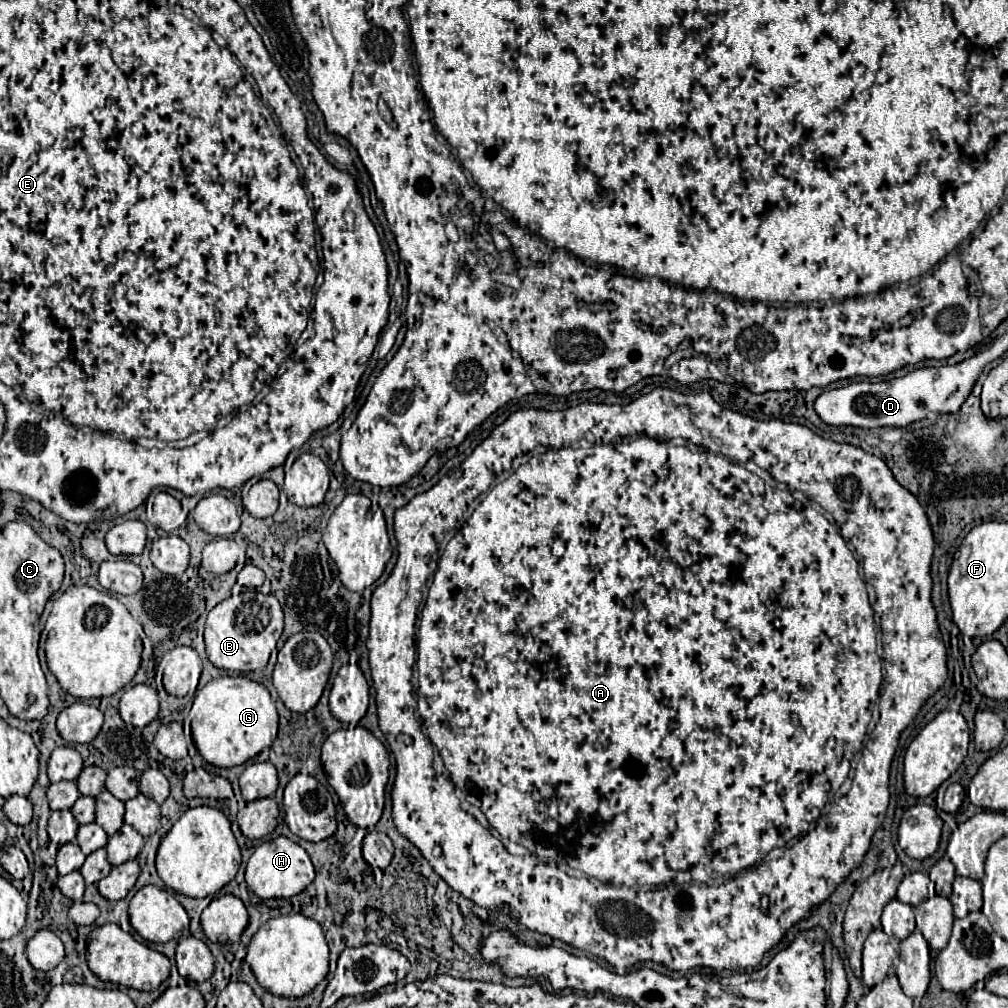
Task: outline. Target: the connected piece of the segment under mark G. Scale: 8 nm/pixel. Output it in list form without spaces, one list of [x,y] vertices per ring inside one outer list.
[[[217,677],[213,681],[209,681],[193,699],[193,707],[189,711],[189,719],[191,719],[191,731],[193,731],[193,743],[197,747],[197,751],[201,753],[201,757],[215,765],[215,767],[235,767],[235,765],[243,765],[249,759],[257,757],[265,747],[271,747],[273,739],[277,737],[279,717],[275,703],[271,701],[269,691],[265,689],[265,685],[255,683],[247,677]]]

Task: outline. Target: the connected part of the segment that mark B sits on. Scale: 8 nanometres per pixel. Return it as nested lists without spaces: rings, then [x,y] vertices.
[[[241,591],[215,605],[205,621],[205,647],[209,661],[227,671],[261,671],[283,633],[283,613],[277,597]]]

